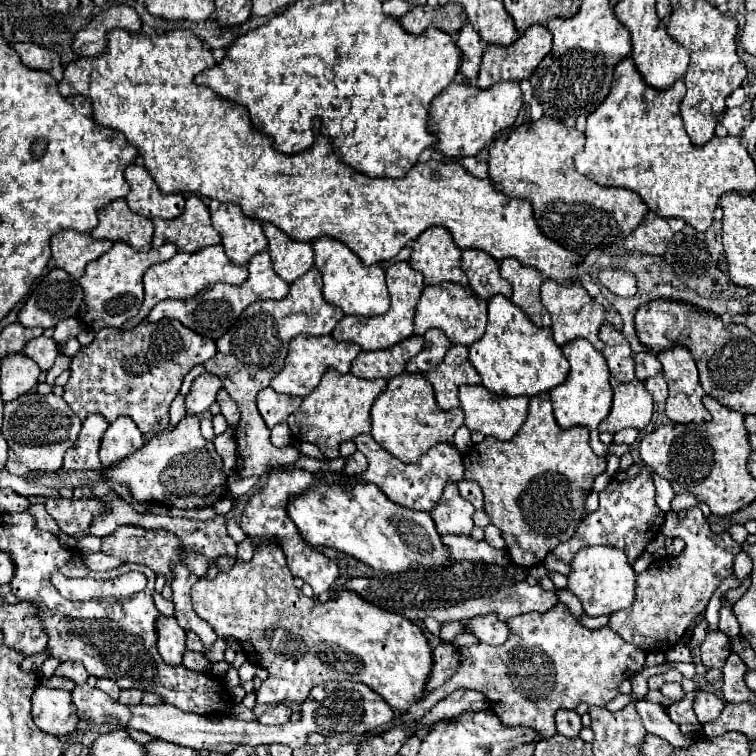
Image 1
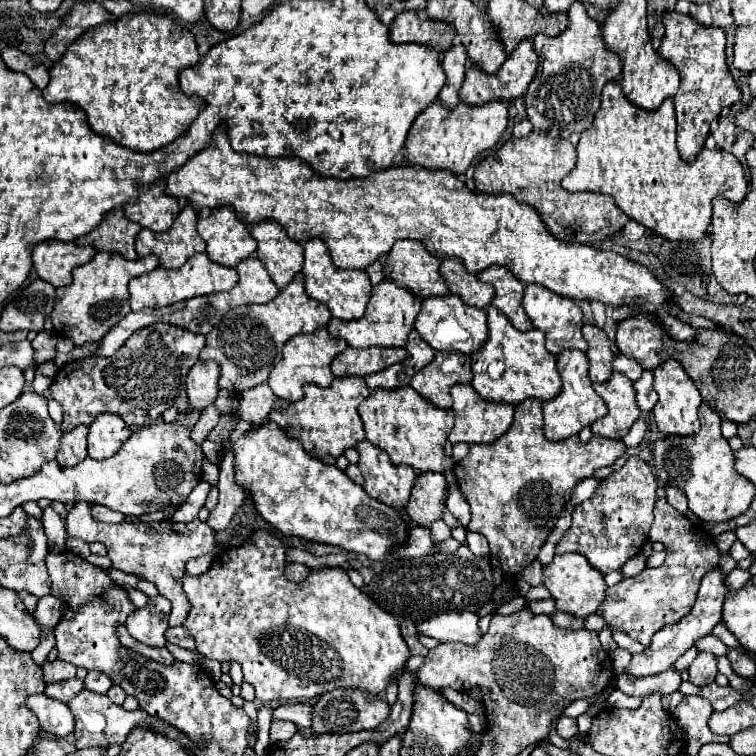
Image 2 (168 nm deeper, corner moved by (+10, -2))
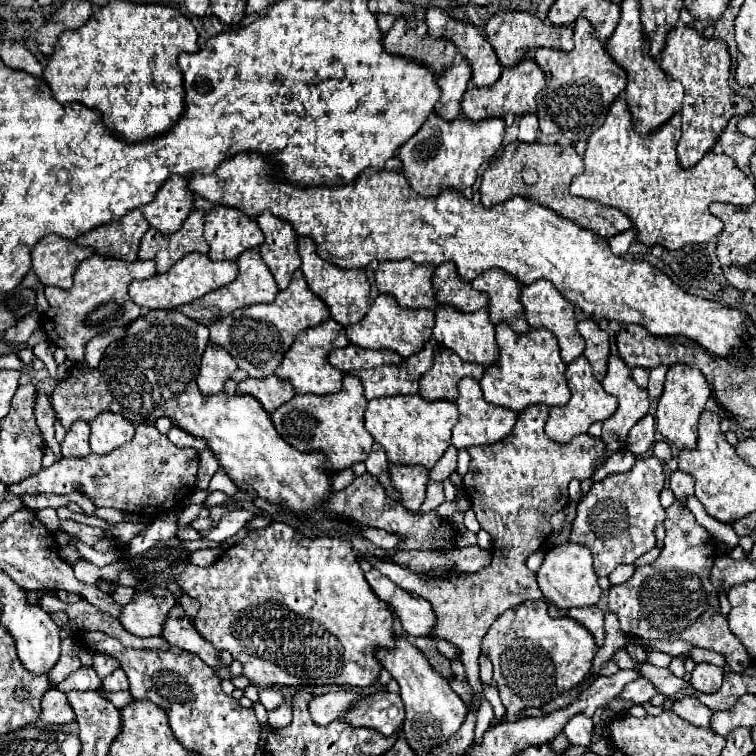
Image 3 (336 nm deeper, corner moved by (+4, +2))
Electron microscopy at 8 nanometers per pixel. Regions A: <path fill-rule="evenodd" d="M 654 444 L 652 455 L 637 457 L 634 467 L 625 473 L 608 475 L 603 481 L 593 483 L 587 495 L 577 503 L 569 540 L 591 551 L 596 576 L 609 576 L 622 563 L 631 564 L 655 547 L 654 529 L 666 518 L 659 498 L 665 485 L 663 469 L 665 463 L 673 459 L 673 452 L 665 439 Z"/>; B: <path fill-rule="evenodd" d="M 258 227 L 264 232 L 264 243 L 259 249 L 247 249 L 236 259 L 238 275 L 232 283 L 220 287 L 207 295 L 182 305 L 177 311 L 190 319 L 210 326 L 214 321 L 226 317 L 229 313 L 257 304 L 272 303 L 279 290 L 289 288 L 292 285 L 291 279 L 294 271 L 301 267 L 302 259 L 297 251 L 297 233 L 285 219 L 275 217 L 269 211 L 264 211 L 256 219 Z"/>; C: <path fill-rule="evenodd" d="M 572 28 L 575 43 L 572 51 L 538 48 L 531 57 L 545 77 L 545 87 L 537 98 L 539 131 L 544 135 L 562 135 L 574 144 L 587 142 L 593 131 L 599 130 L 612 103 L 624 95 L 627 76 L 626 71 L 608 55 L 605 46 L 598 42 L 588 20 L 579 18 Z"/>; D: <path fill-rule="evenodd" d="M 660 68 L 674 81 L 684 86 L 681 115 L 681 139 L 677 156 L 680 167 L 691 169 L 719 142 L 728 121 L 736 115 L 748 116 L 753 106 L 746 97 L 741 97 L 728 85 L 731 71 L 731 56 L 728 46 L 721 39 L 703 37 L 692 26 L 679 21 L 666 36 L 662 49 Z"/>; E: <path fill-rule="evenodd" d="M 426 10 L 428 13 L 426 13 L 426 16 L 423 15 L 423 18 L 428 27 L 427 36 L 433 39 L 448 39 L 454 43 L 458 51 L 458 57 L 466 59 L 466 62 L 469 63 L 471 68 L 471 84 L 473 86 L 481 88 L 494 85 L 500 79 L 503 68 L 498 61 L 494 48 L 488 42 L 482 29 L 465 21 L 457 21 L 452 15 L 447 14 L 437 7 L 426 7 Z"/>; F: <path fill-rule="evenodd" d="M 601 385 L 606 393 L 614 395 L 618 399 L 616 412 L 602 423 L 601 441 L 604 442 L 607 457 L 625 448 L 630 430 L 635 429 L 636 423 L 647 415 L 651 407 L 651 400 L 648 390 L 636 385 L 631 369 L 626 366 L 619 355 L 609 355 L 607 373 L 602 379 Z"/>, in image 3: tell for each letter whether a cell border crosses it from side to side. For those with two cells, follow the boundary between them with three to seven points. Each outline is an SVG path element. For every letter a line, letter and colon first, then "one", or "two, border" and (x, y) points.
A: one
B: two, border (258, 249), (261, 259), (272, 275), (278, 290)
C: one
D: one
E: one
F: one

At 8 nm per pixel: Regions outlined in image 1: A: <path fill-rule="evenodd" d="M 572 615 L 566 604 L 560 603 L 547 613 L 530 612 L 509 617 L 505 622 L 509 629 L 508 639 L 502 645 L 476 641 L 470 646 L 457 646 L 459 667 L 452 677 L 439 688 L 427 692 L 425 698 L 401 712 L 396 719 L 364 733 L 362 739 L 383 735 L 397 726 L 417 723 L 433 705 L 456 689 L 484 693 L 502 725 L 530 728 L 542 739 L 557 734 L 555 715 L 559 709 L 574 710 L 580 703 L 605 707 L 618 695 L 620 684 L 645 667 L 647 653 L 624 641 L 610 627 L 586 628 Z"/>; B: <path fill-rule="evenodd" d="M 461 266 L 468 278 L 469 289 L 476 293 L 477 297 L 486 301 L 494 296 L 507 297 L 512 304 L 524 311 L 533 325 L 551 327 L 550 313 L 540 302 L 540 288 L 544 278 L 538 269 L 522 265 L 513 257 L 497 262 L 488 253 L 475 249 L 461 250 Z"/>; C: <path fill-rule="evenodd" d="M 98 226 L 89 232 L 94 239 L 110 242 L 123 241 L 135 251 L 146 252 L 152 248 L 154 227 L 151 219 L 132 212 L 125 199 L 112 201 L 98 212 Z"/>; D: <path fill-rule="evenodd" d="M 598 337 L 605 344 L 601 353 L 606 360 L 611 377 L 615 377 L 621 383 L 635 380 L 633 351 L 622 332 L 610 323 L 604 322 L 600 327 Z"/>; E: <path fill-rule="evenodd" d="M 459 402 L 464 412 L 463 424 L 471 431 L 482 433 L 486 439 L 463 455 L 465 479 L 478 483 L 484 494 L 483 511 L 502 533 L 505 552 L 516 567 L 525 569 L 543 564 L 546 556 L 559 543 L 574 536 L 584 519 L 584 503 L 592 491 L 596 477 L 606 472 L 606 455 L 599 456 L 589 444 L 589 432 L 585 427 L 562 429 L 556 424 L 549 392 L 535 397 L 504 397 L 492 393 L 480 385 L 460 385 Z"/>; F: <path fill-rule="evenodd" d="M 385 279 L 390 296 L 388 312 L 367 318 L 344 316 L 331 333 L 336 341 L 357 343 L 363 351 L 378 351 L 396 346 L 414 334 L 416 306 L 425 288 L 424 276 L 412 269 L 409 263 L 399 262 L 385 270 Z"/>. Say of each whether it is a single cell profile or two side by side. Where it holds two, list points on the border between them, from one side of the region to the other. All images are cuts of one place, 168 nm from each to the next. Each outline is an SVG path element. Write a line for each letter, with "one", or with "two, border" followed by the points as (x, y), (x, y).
A: one
B: two, border (499, 262), (499, 274), (512, 289), (509, 298)
C: one
D: one
E: two, border (530, 399), (525, 418), (511, 437), (503, 441), (493, 436), (485, 437)
F: one

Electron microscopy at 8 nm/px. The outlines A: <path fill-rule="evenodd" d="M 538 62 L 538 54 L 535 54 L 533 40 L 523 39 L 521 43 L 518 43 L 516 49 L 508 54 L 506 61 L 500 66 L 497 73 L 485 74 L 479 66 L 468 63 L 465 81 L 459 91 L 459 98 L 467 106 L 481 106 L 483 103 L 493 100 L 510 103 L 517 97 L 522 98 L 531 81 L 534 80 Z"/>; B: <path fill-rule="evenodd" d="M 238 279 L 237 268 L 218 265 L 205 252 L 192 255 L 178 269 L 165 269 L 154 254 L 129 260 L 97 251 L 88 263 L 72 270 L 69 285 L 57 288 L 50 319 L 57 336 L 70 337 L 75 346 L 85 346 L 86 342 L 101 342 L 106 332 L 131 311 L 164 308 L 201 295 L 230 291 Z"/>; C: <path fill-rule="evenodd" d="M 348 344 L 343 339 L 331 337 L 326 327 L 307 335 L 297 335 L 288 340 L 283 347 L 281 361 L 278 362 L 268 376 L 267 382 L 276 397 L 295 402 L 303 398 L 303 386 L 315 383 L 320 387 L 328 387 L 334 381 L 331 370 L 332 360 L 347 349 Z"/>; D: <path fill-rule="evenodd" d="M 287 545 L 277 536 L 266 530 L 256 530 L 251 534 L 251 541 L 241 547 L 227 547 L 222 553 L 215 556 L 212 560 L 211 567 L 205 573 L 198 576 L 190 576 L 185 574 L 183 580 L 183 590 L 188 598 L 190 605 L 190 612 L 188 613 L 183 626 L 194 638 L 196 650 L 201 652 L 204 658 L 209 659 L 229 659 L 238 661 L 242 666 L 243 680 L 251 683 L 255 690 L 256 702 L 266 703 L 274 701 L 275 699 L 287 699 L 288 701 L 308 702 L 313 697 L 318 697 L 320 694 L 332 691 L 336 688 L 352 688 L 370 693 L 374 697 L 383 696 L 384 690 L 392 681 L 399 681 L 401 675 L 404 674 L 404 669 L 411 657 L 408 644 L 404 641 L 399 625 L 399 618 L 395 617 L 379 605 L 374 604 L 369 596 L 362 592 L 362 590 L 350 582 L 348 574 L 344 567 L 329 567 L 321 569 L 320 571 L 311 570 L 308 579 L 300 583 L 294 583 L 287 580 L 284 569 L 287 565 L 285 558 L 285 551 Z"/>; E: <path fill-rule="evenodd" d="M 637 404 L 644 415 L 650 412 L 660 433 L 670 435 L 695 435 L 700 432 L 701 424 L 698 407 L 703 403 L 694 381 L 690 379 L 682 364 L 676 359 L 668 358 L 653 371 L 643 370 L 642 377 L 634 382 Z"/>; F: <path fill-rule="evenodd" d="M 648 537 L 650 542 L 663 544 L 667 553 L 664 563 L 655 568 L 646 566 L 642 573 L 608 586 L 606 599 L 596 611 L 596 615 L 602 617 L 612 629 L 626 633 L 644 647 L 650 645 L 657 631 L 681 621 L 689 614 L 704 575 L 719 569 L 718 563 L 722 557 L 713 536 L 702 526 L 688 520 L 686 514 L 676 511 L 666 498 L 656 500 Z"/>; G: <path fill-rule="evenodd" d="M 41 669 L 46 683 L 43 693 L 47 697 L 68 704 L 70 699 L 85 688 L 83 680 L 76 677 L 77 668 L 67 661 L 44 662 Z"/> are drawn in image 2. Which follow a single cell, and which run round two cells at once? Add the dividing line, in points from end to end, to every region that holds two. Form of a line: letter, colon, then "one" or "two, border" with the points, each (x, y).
A: one
B: two, border (159, 266), (135, 276), (128, 283), (128, 301), (131, 310)
C: one
D: one
E: two, border (652, 371), (652, 386), (658, 398), (651, 411)
F: one
G: two, border (75, 677), (60, 681), (46, 684)

